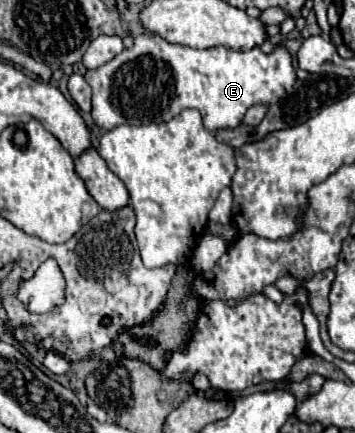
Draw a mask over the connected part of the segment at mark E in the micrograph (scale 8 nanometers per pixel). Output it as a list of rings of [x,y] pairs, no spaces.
[[[158,35],[134,37],[134,47],[124,49],[100,69],[86,71],[86,83],[92,87],[92,119],[98,127],[110,131],[116,125],[144,125],[146,121],[170,121],[184,109],[198,109],[208,131],[234,129],[240,125],[244,113],[252,105],[274,105],[296,83],[296,69],[286,47],[274,45],[272,53],[262,53],[258,47],[248,51],[234,51],[224,47],[192,49],[186,45],[172,45]]]

